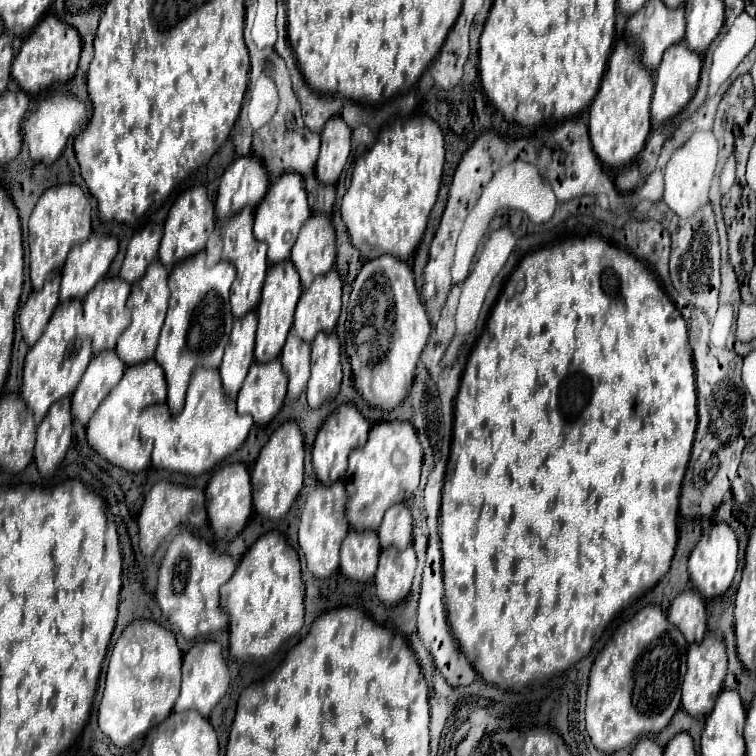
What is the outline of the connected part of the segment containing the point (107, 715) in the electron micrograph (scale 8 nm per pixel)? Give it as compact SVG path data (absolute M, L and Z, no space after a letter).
M136 620L118 638L106 674L106 688L100 702L100 730L120 748L146 736L172 712L180 694L182 654L170 630L152 620Z

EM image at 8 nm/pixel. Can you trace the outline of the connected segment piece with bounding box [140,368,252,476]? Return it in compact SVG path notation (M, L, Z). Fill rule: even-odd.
M196 368L192 374L184 410L174 418L166 404L156 404L140 414L140 432L154 444L152 464L158 470L170 470L186 476L200 476L226 456L234 454L246 440L252 426L252 418L240 418L236 414L236 402L228 400L222 390L218 370Z

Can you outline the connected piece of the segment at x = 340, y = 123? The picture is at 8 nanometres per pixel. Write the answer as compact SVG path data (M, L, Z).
M334 116L326 122L322 130L322 146L320 146L320 156L316 162L316 178L322 184L336 184L352 150L350 142L350 128L348 124L340 118Z

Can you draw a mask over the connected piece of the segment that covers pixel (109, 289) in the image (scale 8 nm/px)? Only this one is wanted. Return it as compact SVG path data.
M104 278L98 282L94 292L86 296L84 316L94 322L96 330L92 336L94 354L102 350L114 350L118 336L130 324L130 308L128 308L130 284L120 278Z

